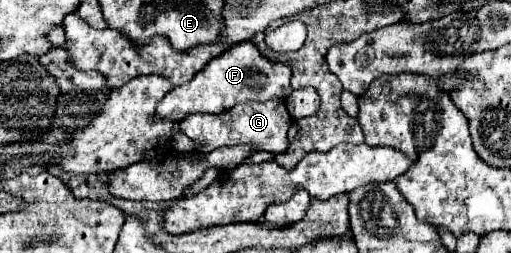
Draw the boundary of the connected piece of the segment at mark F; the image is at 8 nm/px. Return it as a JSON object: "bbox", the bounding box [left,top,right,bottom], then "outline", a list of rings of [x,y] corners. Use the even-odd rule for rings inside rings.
{"bbox":[156,40,292,122],"outline":[[[246,40],[224,54],[212,58],[204,70],[200,70],[188,84],[172,88],[156,106],[156,118],[158,120],[172,120],[182,122],[188,114],[194,112],[208,112],[208,114],[220,114],[224,110],[230,110],[238,102],[246,100],[266,100],[266,98],[286,98],[292,92],[290,88],[290,66],[274,66],[272,62],[266,62],[262,54],[258,54],[258,48]]]}

